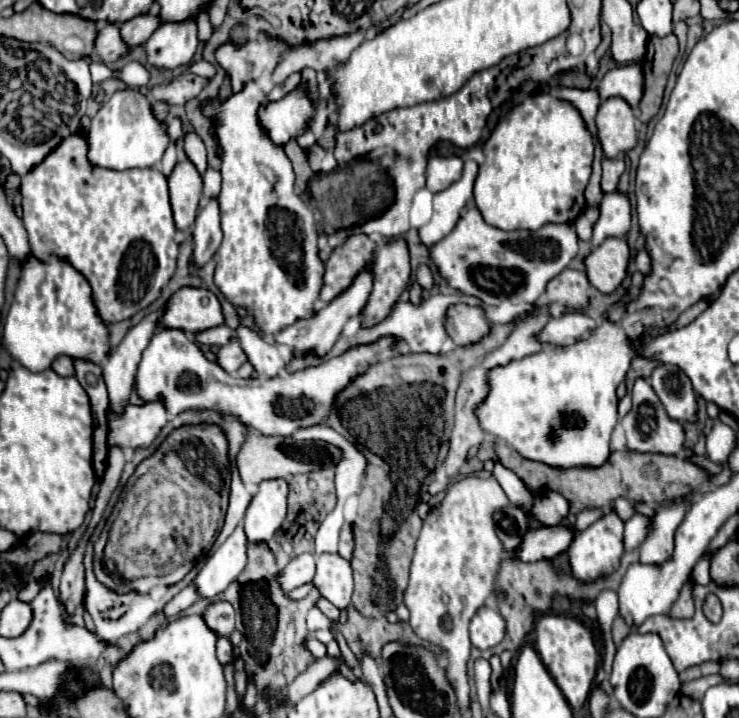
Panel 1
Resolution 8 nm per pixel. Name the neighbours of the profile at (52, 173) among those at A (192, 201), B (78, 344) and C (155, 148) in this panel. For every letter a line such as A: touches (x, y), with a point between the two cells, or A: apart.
A: touches (171, 207)
B: touches (83, 277)
C: touches (106, 167)

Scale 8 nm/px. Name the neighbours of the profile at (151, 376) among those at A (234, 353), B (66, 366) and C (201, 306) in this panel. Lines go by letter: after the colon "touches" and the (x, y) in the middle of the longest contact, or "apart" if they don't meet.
A: touches (222, 369)
B: apart
C: touches (175, 329)

